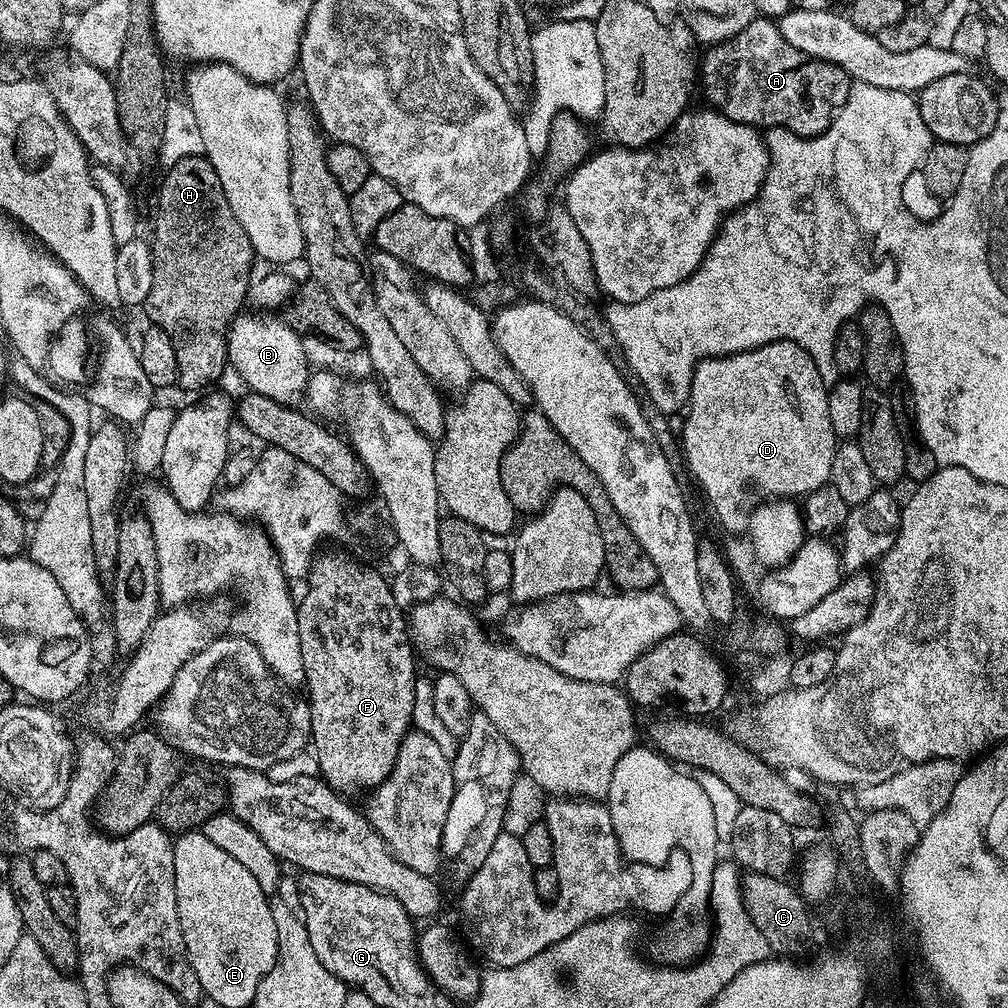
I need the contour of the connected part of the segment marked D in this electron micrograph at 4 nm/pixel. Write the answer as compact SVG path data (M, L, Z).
M775 340L745 352L734 352L730 356L711 356L708 360L699 361L692 375L692 389L682 417L684 428L679 433L678 439L684 443L684 460L688 463L693 478L700 483L700 488L704 491L717 522L728 532L747 533L752 512L765 498L804 498L808 493L818 490L820 486L830 481L830 466L834 462L838 437L834 434L834 426L830 426L828 388L822 374L818 374L818 366L814 366L814 358L810 358L810 354L794 342Z

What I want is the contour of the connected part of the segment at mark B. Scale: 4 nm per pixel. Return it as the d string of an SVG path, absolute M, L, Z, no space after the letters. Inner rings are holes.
M237 315L228 325L228 364L236 367L237 374L248 383L247 387L251 391L274 399L282 405L291 405L296 402L292 400L299 396L301 399L305 395L310 375L308 356L304 353L303 342L300 341L301 333L291 323L288 325L280 320L272 320L267 324L256 316L244 315Z

